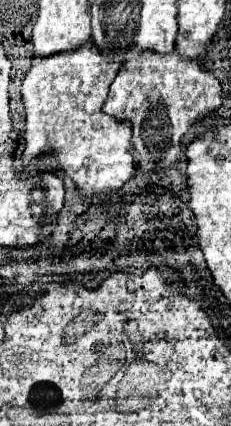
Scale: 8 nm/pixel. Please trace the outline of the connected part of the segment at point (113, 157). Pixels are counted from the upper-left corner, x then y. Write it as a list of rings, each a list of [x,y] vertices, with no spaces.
[[[90,42],[84,48],[60,56],[34,58],[22,82],[22,102],[26,108],[24,164],[36,156],[52,154],[56,158],[54,170],[70,176],[82,198],[120,190],[136,170],[130,154],[132,128],[128,124],[116,124],[116,120],[102,112],[108,88],[118,70],[120,66],[108,64]]]

